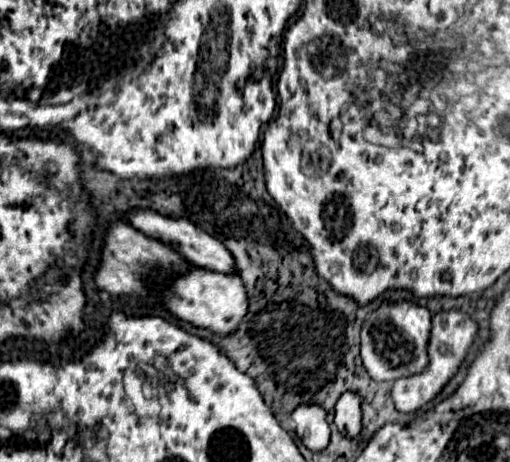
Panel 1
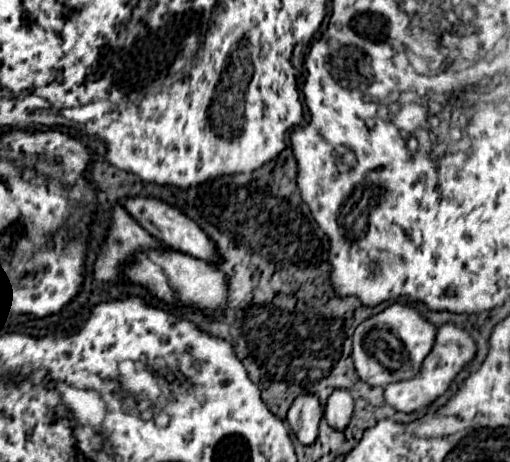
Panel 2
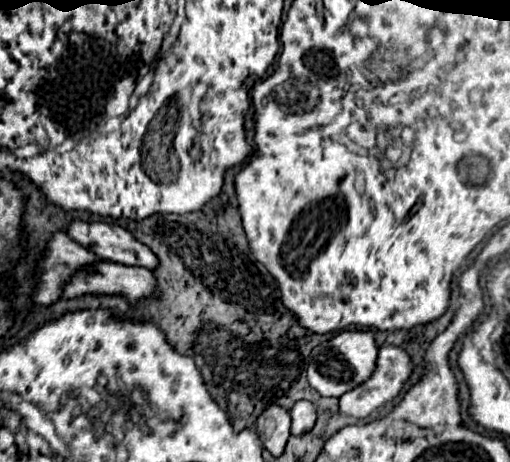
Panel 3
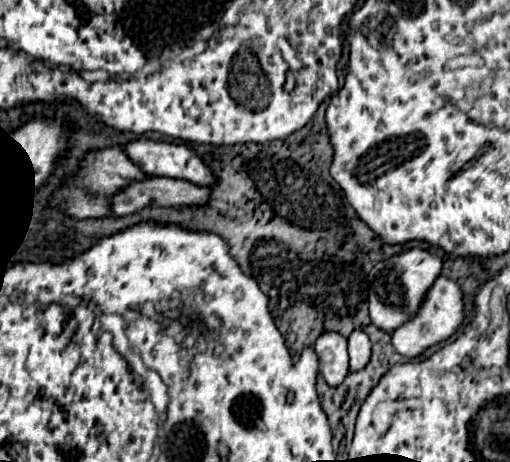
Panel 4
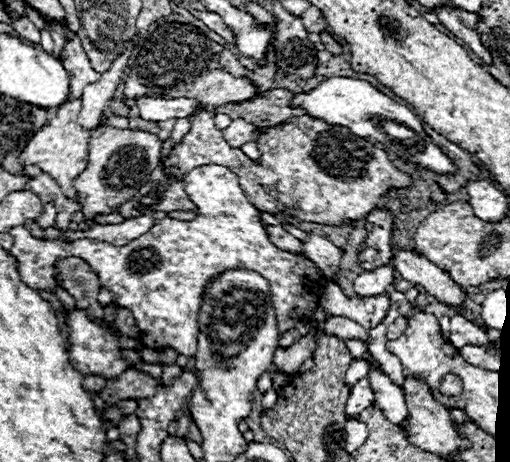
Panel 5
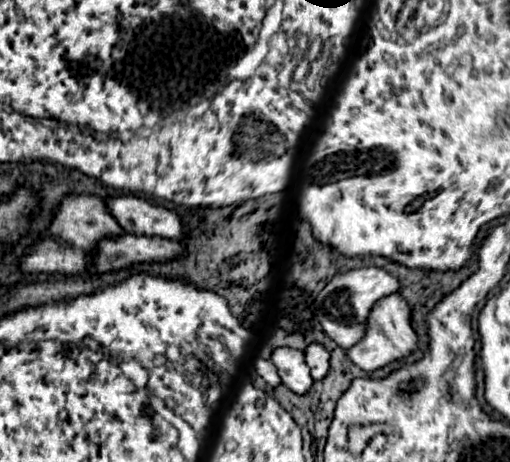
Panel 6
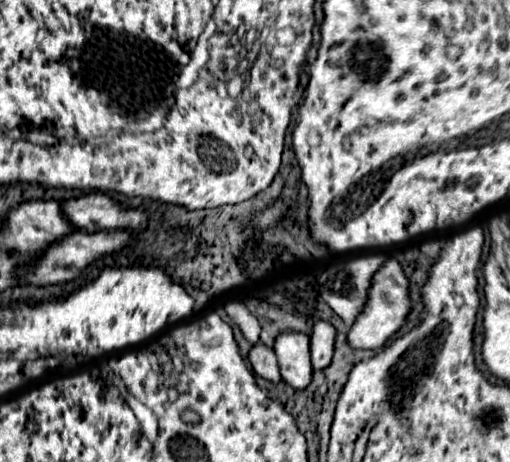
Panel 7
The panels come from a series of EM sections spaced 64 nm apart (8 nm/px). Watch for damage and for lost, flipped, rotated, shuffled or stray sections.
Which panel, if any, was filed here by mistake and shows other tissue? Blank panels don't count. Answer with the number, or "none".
5

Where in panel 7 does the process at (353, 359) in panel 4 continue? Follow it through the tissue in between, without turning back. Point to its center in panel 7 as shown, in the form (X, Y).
(323, 336)

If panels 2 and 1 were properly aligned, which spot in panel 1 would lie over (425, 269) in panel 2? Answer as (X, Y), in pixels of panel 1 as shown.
(414, 251)

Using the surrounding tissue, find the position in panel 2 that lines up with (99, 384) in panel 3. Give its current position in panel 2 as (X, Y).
(148, 358)

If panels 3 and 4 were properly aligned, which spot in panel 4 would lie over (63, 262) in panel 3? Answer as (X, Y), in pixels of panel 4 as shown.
(127, 184)

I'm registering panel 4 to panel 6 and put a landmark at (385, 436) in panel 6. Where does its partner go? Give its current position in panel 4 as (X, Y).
(411, 413)

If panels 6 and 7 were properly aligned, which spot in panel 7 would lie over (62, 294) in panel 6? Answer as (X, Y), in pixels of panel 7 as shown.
(38, 315)

